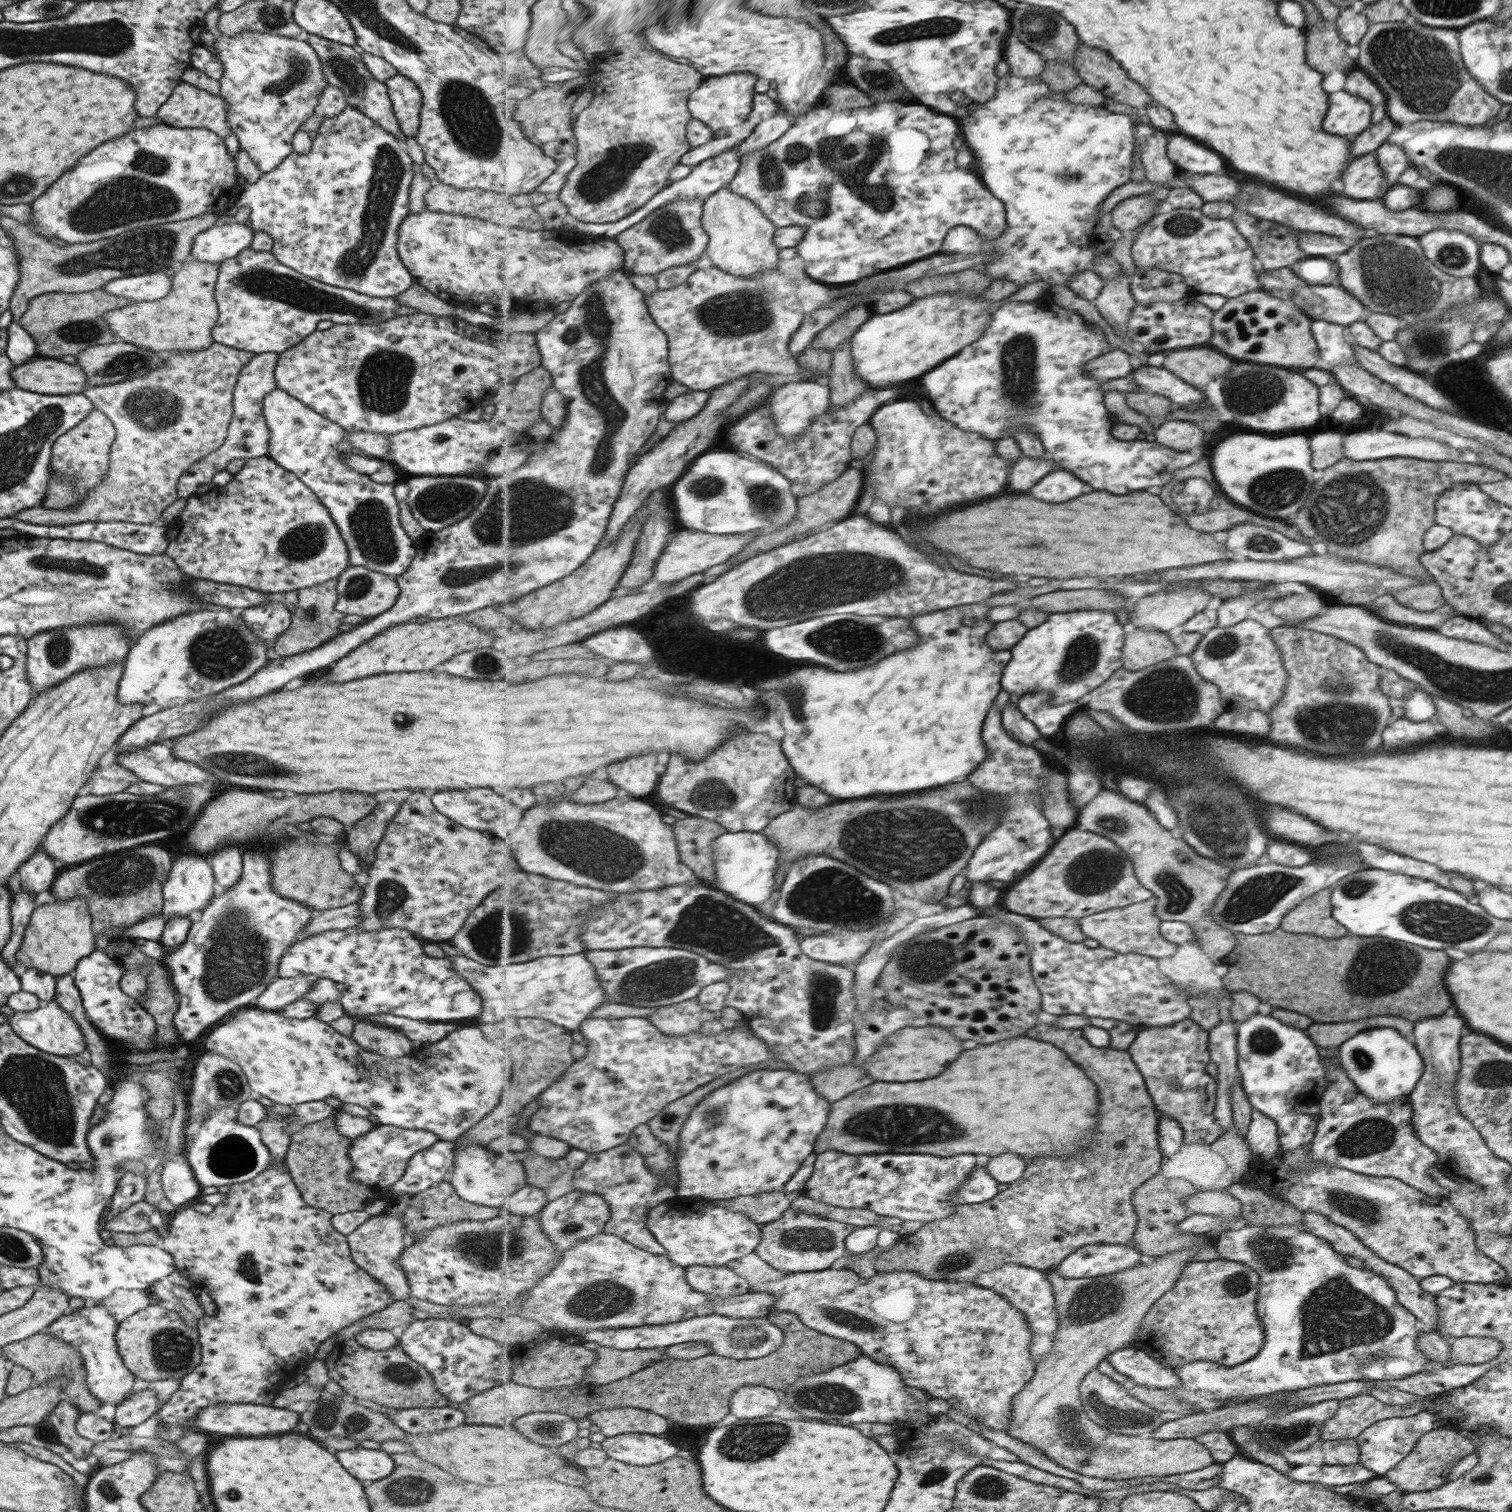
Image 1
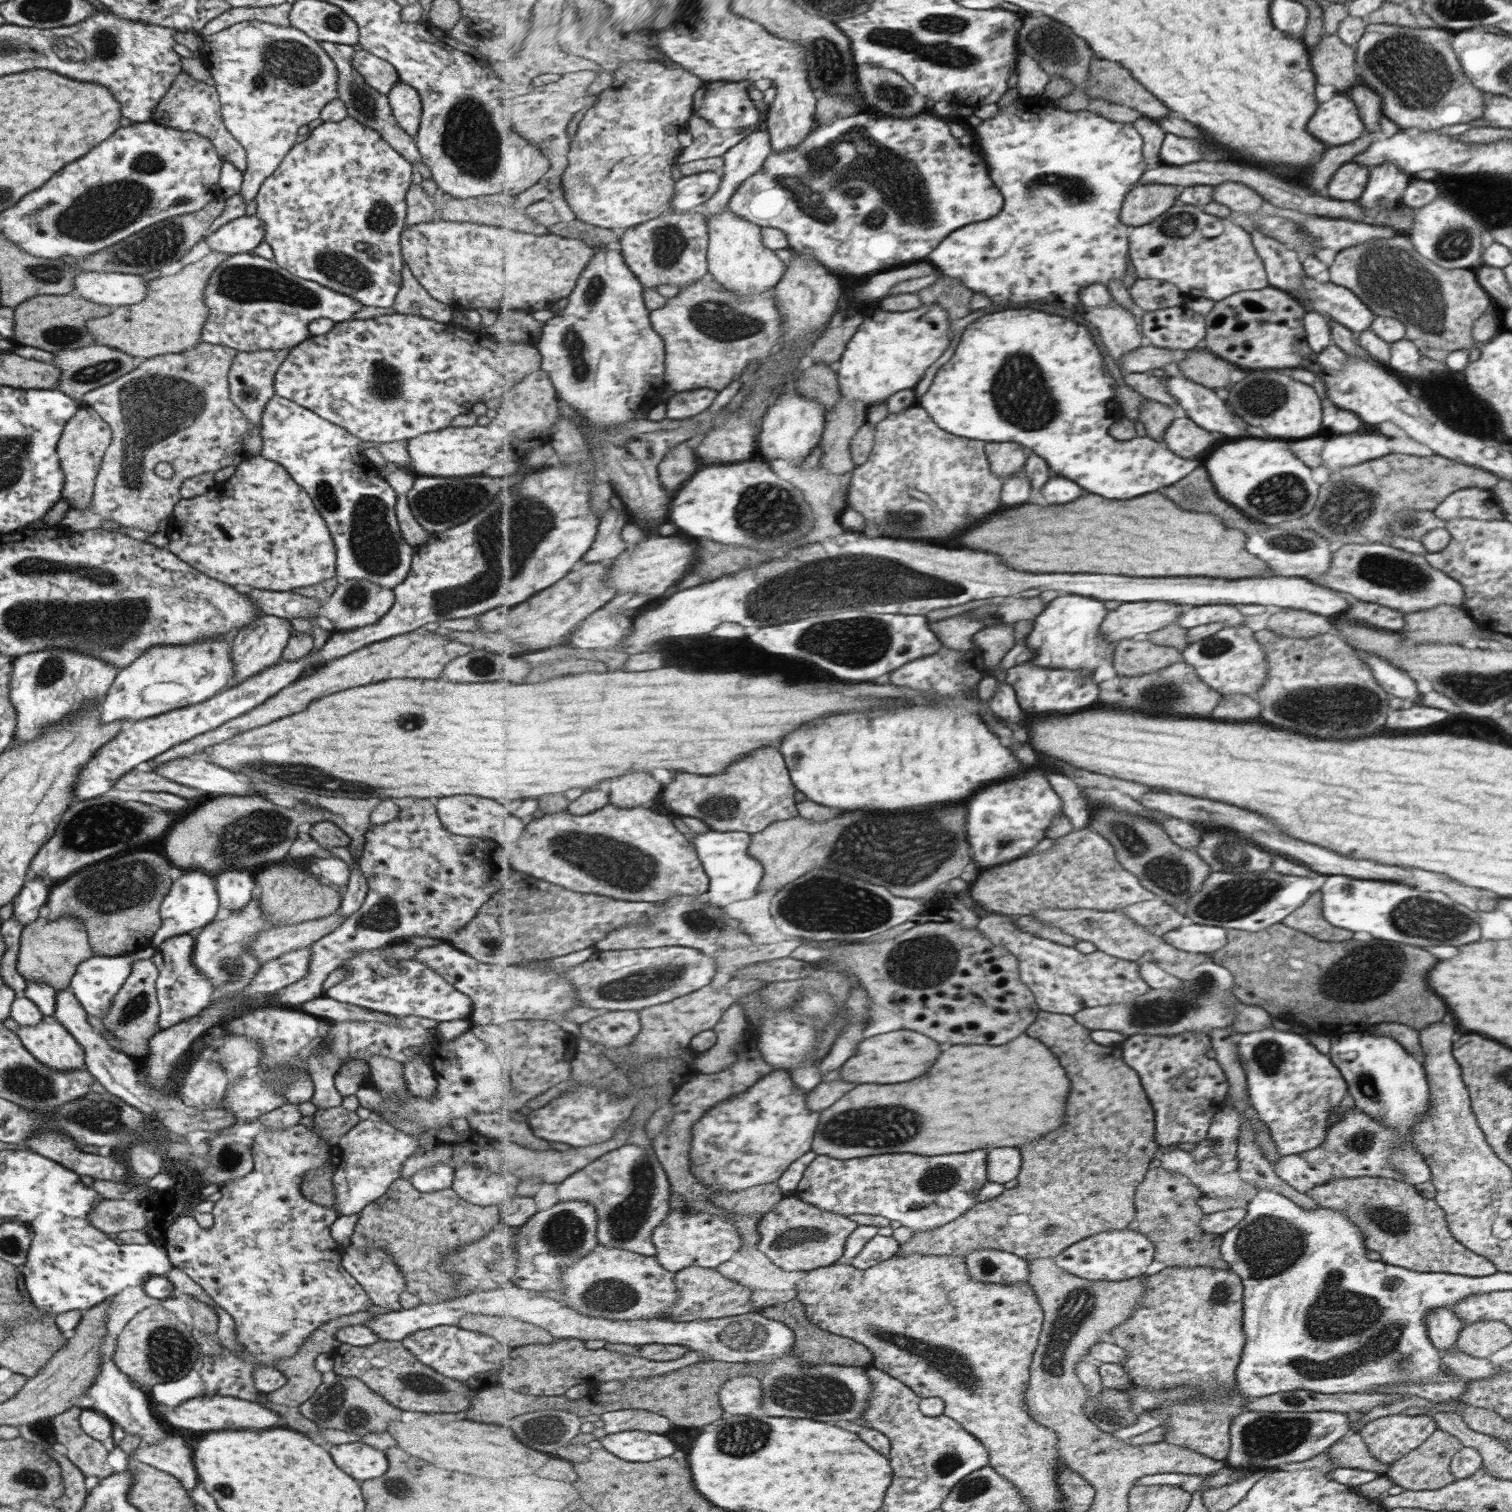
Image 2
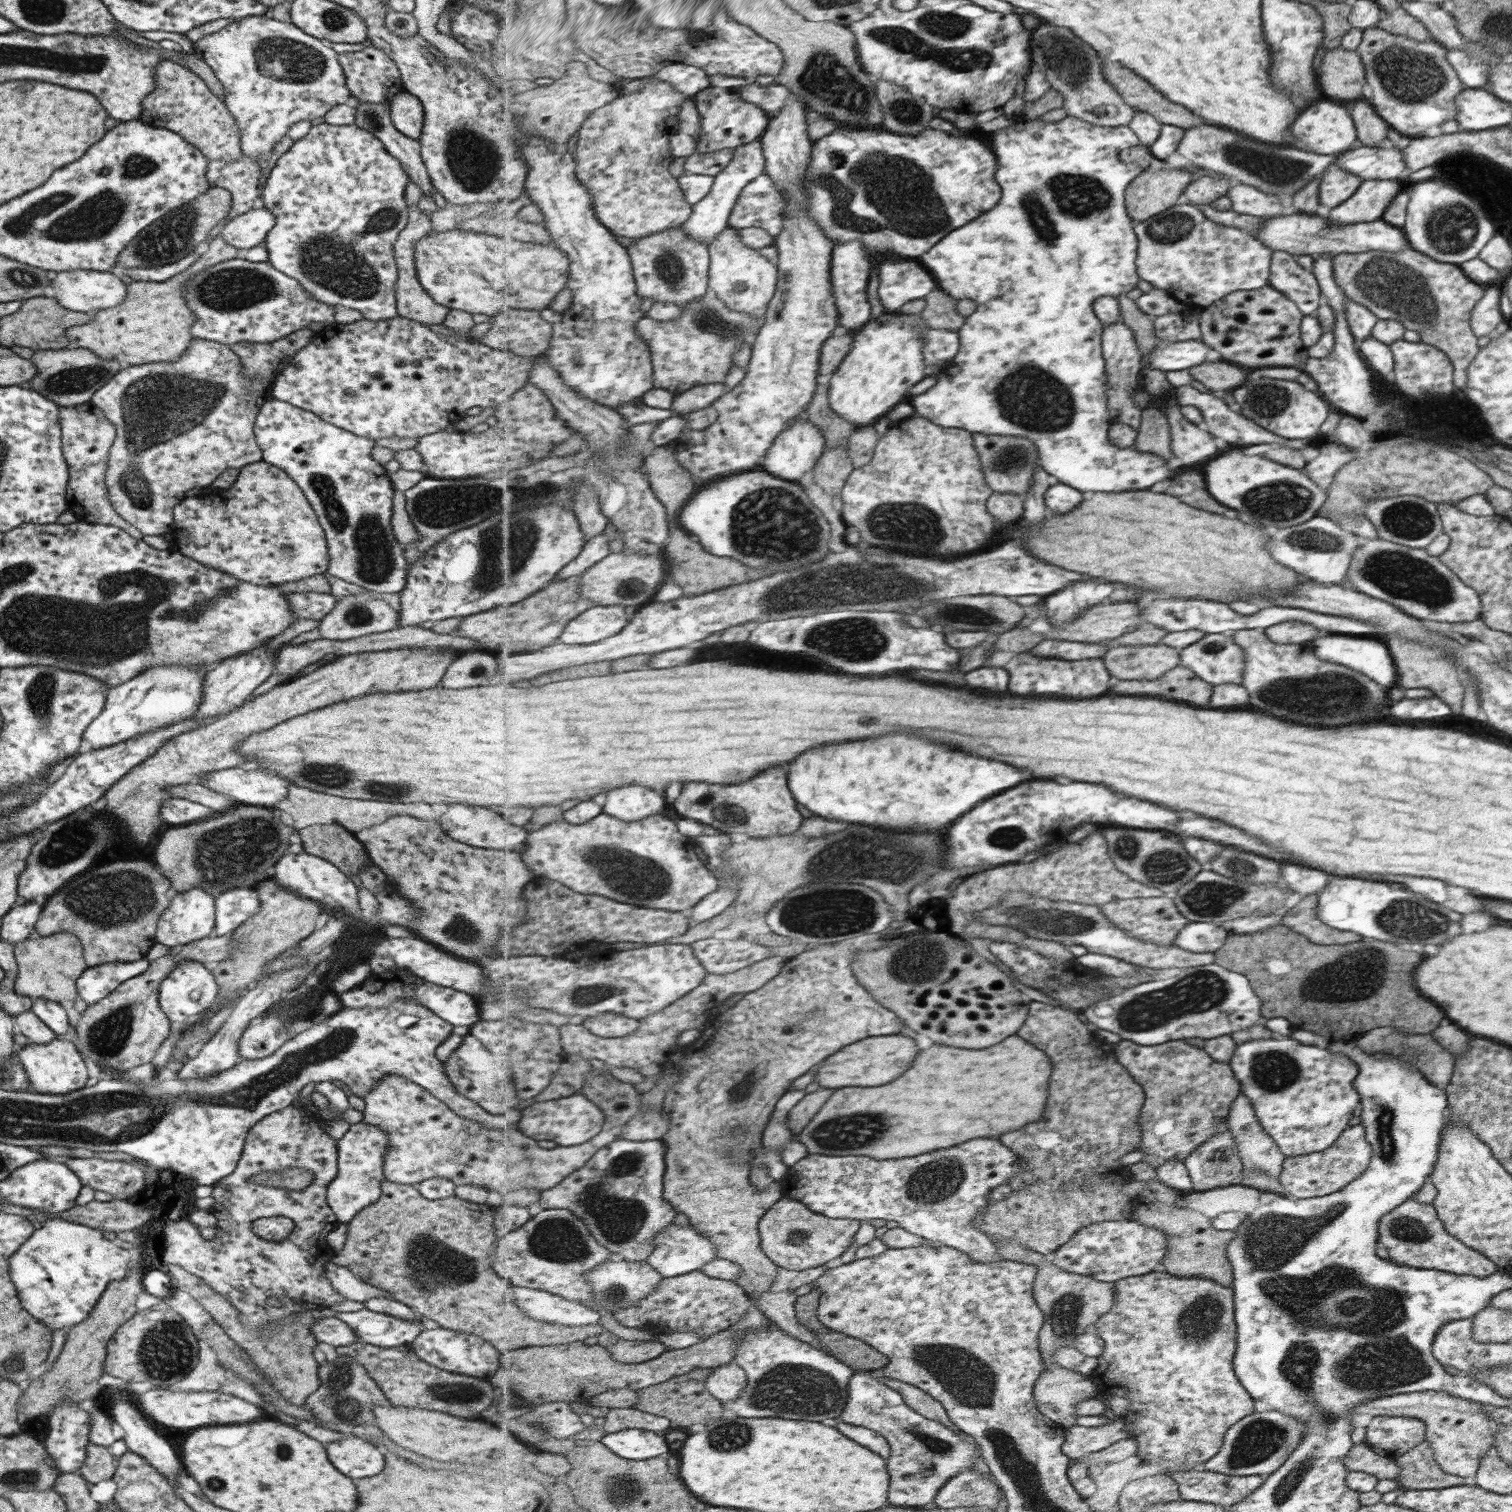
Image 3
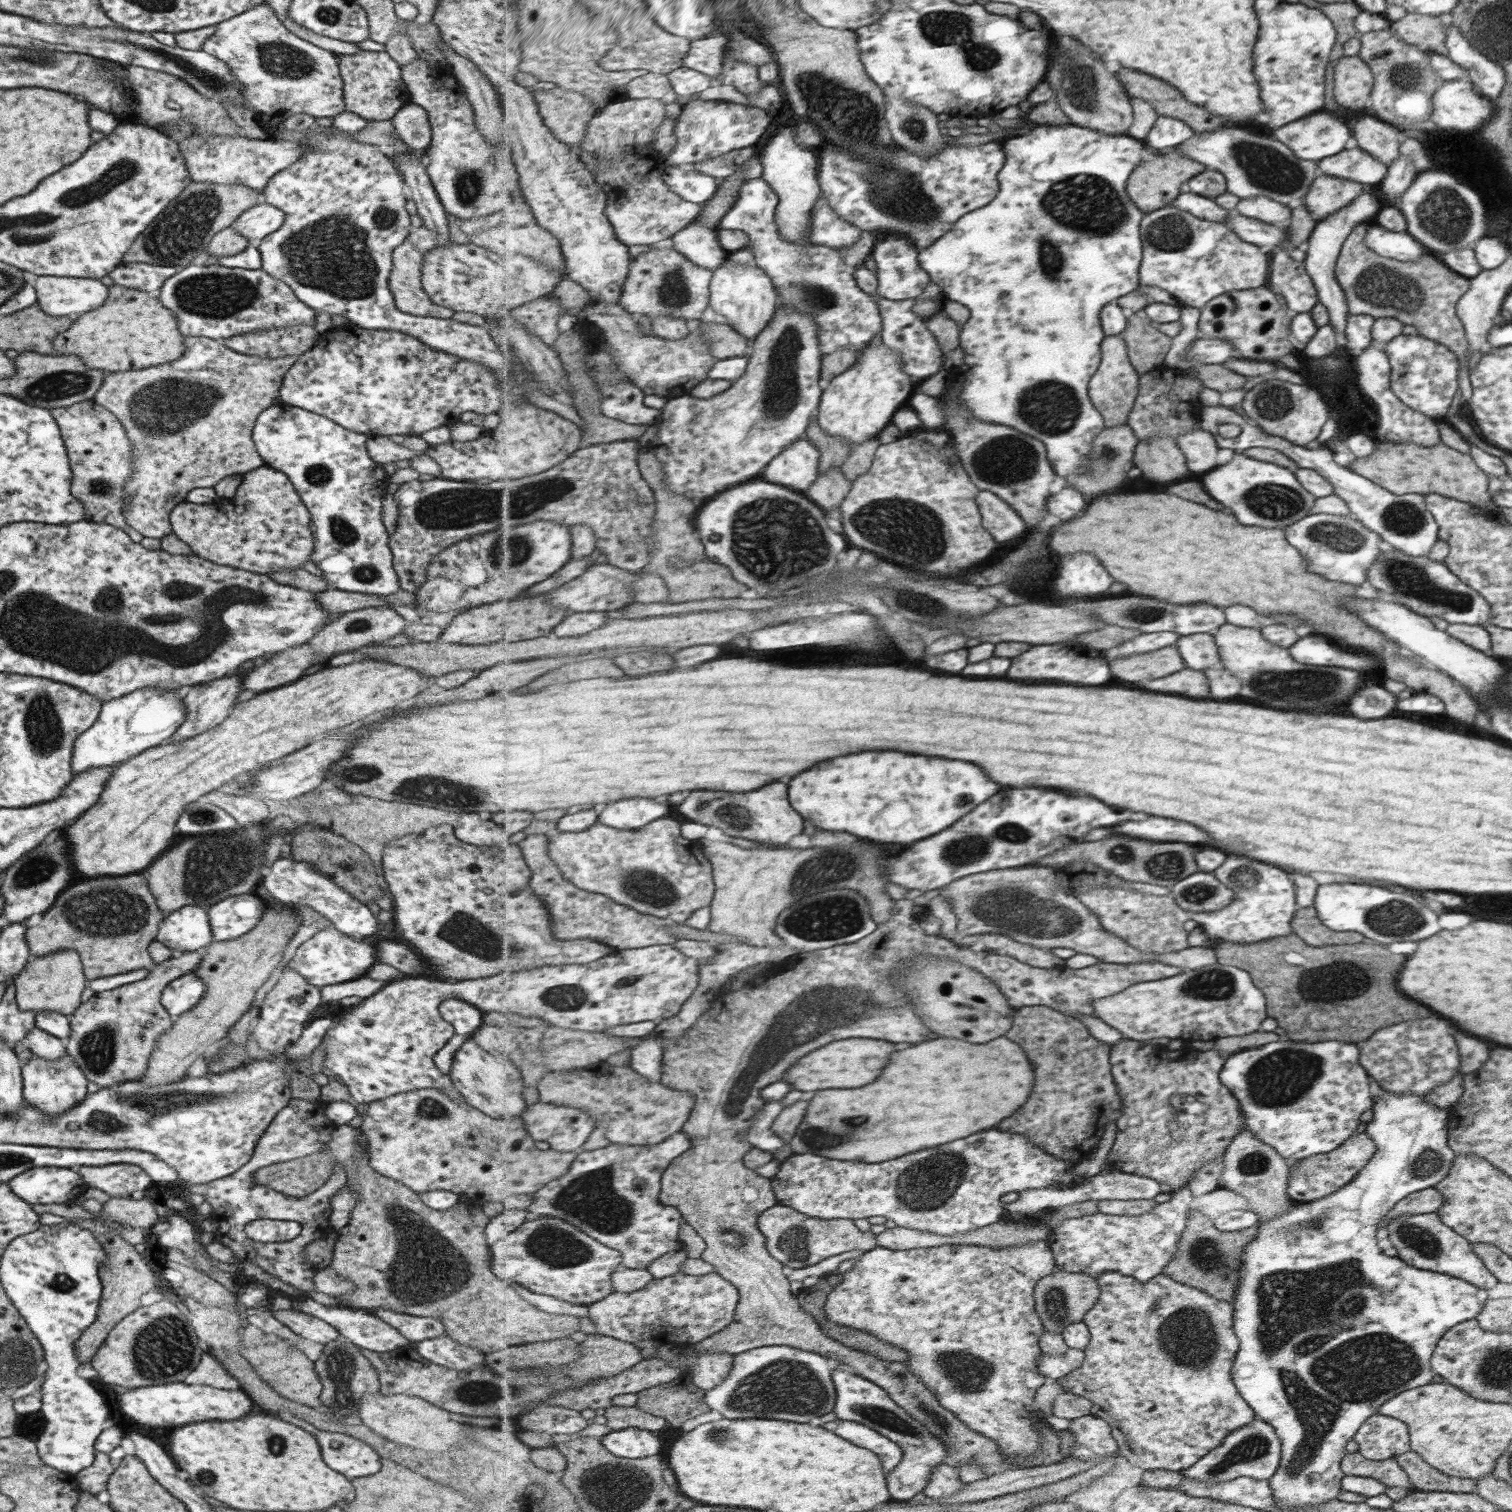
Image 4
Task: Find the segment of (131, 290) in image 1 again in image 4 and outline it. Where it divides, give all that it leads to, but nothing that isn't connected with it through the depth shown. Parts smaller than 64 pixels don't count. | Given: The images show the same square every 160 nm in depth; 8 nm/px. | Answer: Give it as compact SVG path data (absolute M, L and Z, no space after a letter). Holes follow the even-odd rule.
M39 276L32 287L35 303L49 316L78 316L99 308L108 297L108 288L94 278Z

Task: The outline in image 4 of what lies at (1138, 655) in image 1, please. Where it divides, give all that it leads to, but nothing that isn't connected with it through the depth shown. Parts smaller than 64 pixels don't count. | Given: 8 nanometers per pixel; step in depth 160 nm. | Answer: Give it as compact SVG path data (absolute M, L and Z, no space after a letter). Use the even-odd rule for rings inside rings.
M1167 646L1157 652L1139 654L1131 658L1117 658L1111 662L1111 670L1117 678L1127 682L1165 678L1171 672L1183 668L1183 662L1175 650L1175 646Z

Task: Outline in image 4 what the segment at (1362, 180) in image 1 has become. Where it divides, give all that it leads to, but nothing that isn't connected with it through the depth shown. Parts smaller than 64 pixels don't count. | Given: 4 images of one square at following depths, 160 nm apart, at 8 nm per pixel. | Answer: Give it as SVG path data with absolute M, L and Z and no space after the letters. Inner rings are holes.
M1321 175L1313 179L1303 200L1315 221L1320 221L1328 214L1349 205L1361 194L1363 185L1349 179L1337 178L1333 175Z

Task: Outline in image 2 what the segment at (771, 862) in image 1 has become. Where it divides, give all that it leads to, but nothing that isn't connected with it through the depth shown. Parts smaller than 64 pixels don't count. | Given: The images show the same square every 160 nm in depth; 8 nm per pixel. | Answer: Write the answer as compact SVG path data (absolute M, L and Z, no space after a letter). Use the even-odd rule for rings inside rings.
M707 830L696 837L695 846L698 857L711 878L710 889L705 894L709 903L723 907L757 896L758 888L764 880L765 864L750 853L751 833Z

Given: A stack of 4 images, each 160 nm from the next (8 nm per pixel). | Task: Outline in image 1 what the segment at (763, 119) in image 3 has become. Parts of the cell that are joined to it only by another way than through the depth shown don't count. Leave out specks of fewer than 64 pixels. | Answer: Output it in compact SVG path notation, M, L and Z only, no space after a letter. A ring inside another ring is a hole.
M744 72L705 78L689 99L692 116L705 122L713 131L739 128L752 113L758 79L756 74Z

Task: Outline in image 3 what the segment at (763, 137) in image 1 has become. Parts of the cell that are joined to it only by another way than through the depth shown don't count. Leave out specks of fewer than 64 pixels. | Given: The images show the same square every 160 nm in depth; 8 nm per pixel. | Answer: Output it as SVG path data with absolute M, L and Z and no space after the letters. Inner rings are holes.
M761 141L751 142L739 146L733 150L735 156L731 160L731 164L716 177L712 193L699 202L693 205L693 214L684 224L685 230L698 241L711 244L725 228L730 226L730 218L734 207L737 205L739 196L743 193L743 189L755 178L766 173L766 160L763 154L763 146Z

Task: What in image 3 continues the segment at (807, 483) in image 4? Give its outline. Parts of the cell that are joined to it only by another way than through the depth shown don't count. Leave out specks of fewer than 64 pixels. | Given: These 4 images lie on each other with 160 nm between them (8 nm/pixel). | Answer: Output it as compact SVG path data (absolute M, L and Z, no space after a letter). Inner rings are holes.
M803 415L796 418L796 421L793 421L790 427L778 434L765 455L761 468L777 475L779 478L797 482L799 478L815 469L817 461L820 460L820 456L826 448L826 438L822 430L815 423L812 423L807 415Z

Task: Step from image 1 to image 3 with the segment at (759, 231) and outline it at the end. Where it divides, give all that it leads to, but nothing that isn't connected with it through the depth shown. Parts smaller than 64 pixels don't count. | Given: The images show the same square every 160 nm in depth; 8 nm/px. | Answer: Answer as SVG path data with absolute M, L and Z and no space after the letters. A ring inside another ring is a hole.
M731 226L725 228L709 247L712 259L710 287L733 310L765 320L769 303L775 296L780 280L776 260L765 258L759 250L747 246L741 238L740 229Z

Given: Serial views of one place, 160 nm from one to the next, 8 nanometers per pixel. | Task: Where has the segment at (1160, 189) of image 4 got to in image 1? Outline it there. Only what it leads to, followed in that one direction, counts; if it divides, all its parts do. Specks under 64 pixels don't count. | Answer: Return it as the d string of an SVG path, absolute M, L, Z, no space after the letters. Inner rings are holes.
M1145 195L1129 198L1112 210L1110 220L1119 231L1129 233L1155 214L1157 202Z

